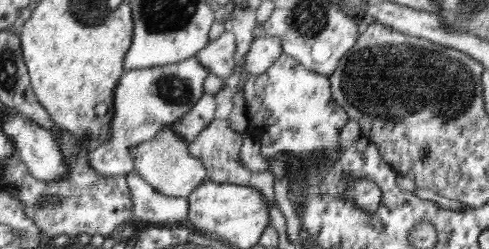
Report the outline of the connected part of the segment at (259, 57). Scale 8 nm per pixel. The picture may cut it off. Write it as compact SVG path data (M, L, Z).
M267 36L253 39L244 56L244 64L252 77L264 74L282 54L282 37Z

